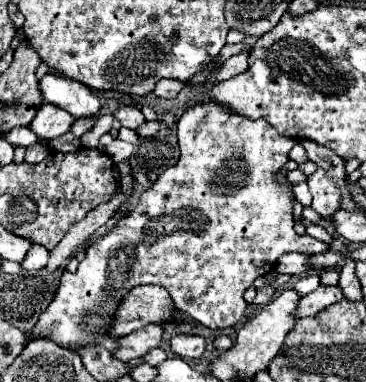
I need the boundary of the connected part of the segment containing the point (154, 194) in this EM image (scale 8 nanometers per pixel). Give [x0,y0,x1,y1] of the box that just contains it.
[36,100,346,352]

